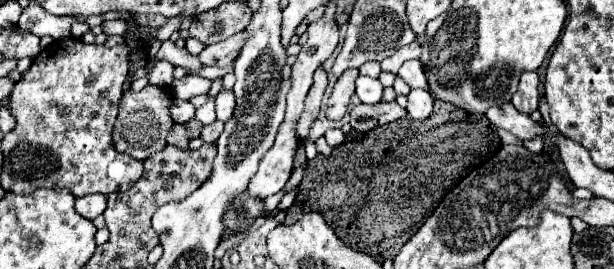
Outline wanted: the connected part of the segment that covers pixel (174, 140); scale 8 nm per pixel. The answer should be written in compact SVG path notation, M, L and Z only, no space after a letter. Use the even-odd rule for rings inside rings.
M174 124L170 134L168 134L168 144L176 148L186 148L188 146L188 134L186 134L186 124Z

